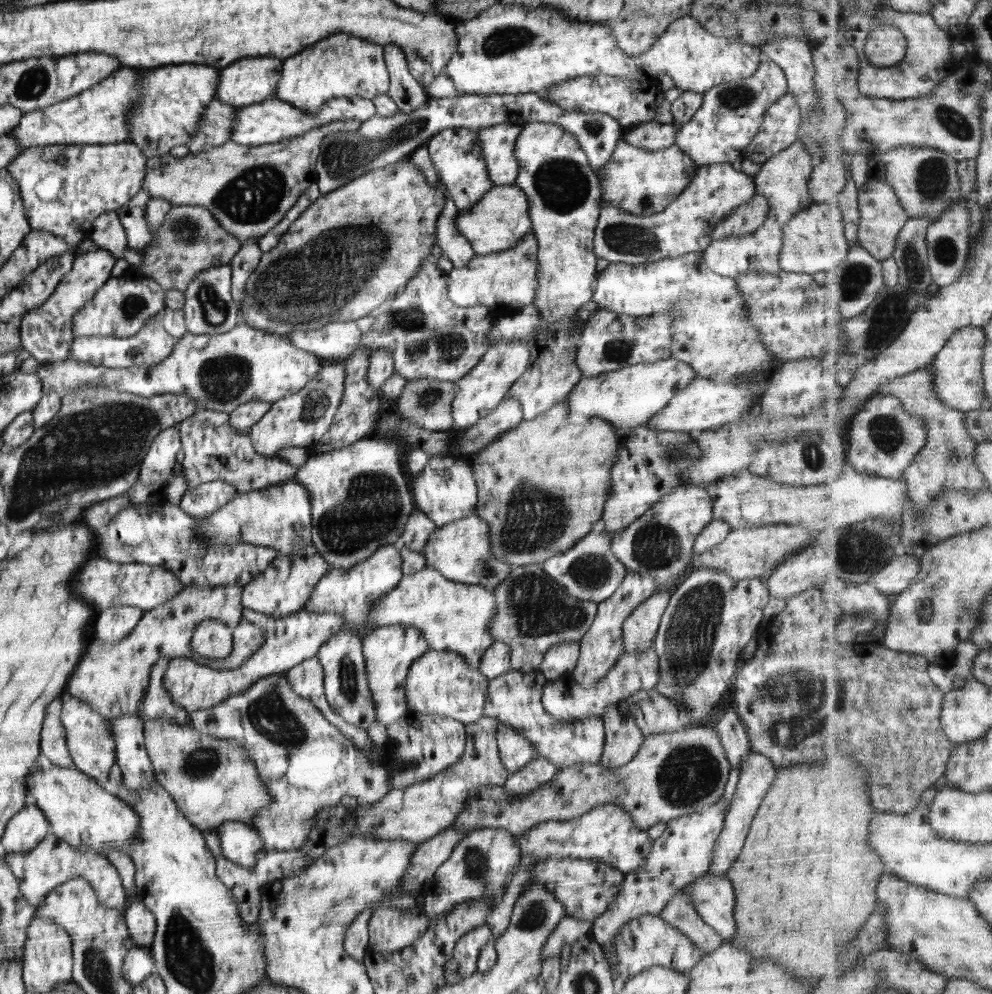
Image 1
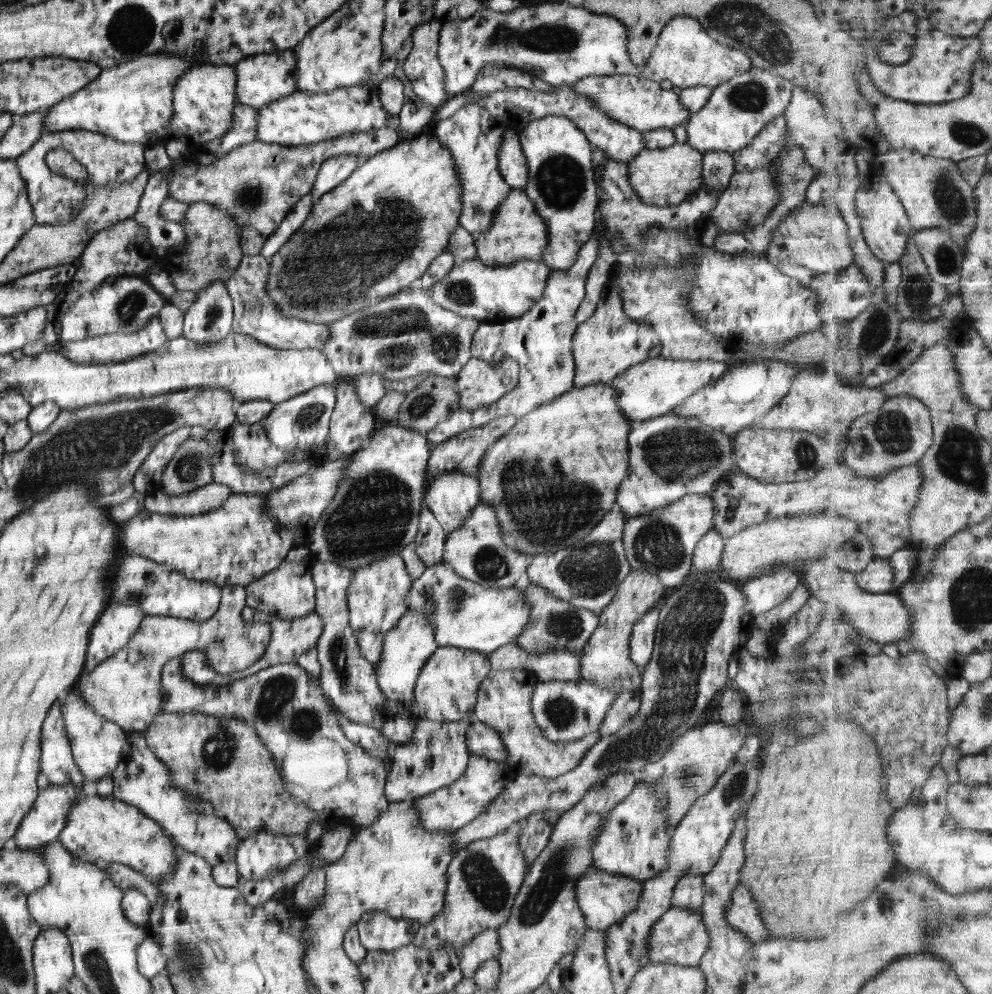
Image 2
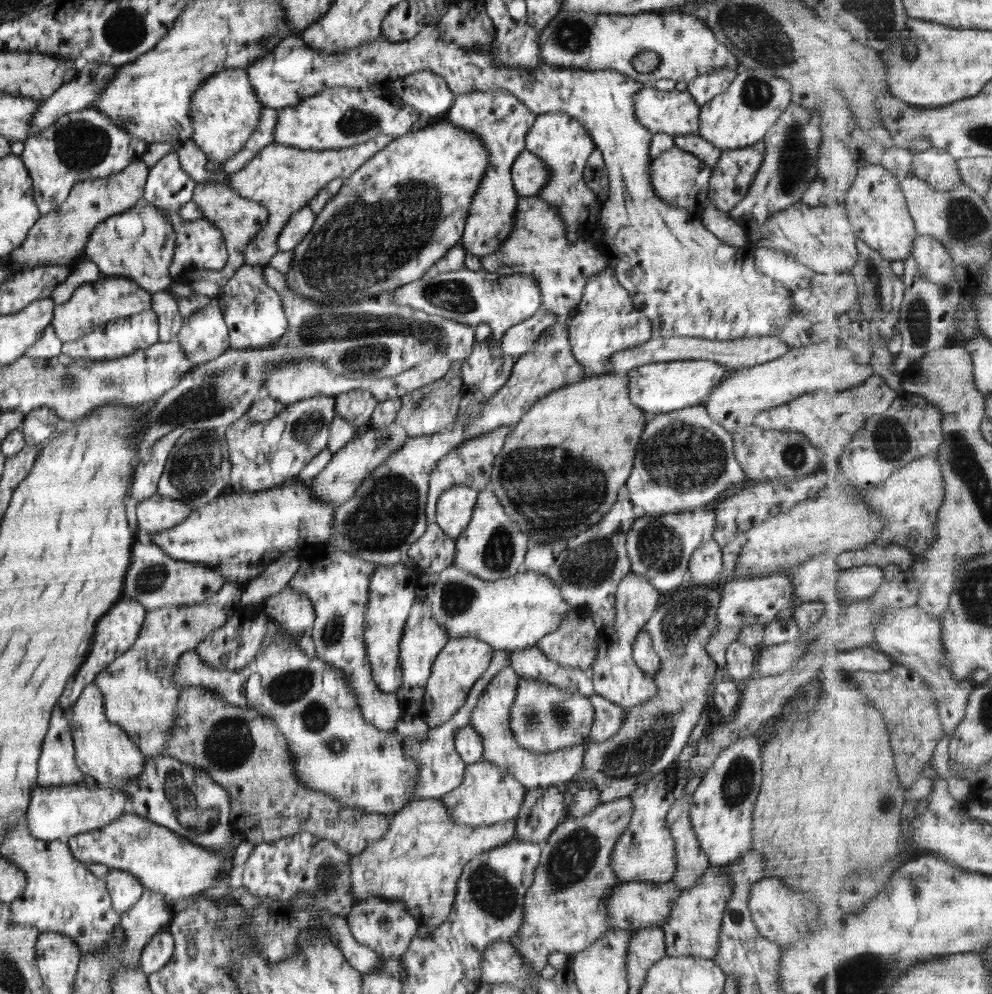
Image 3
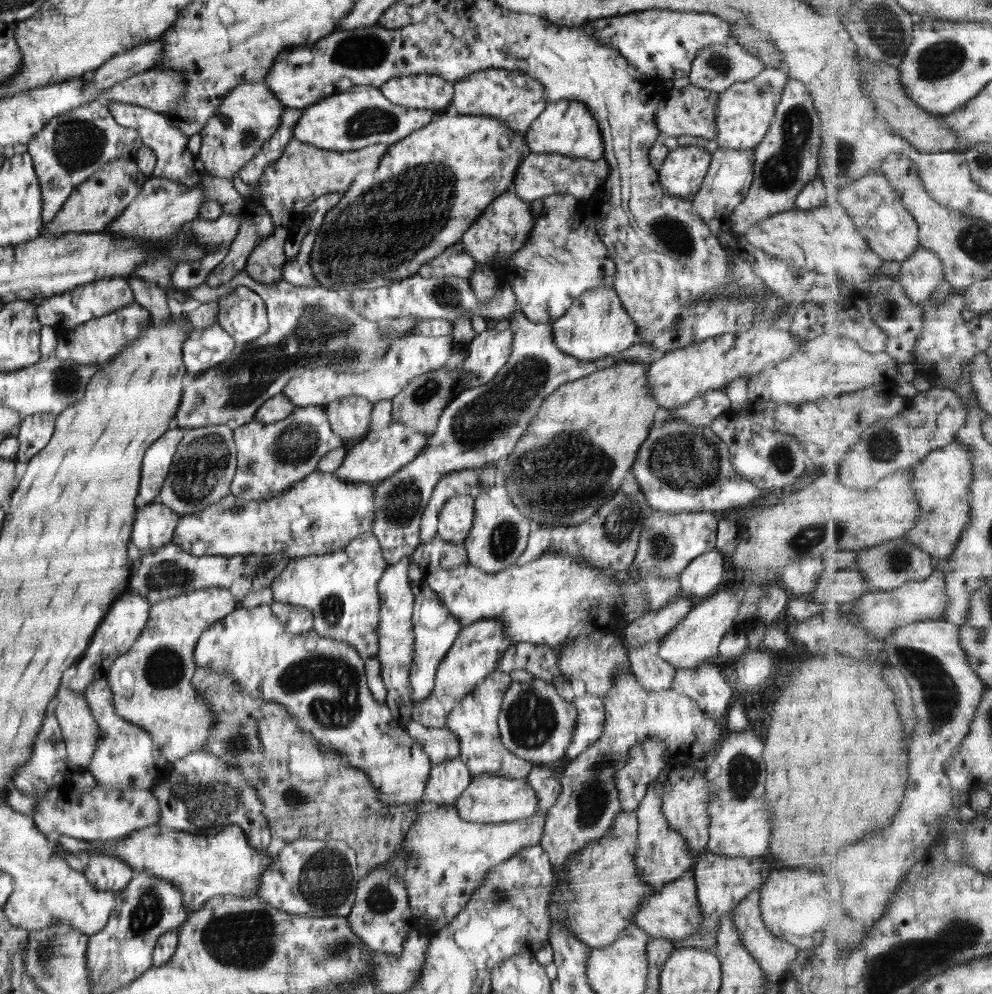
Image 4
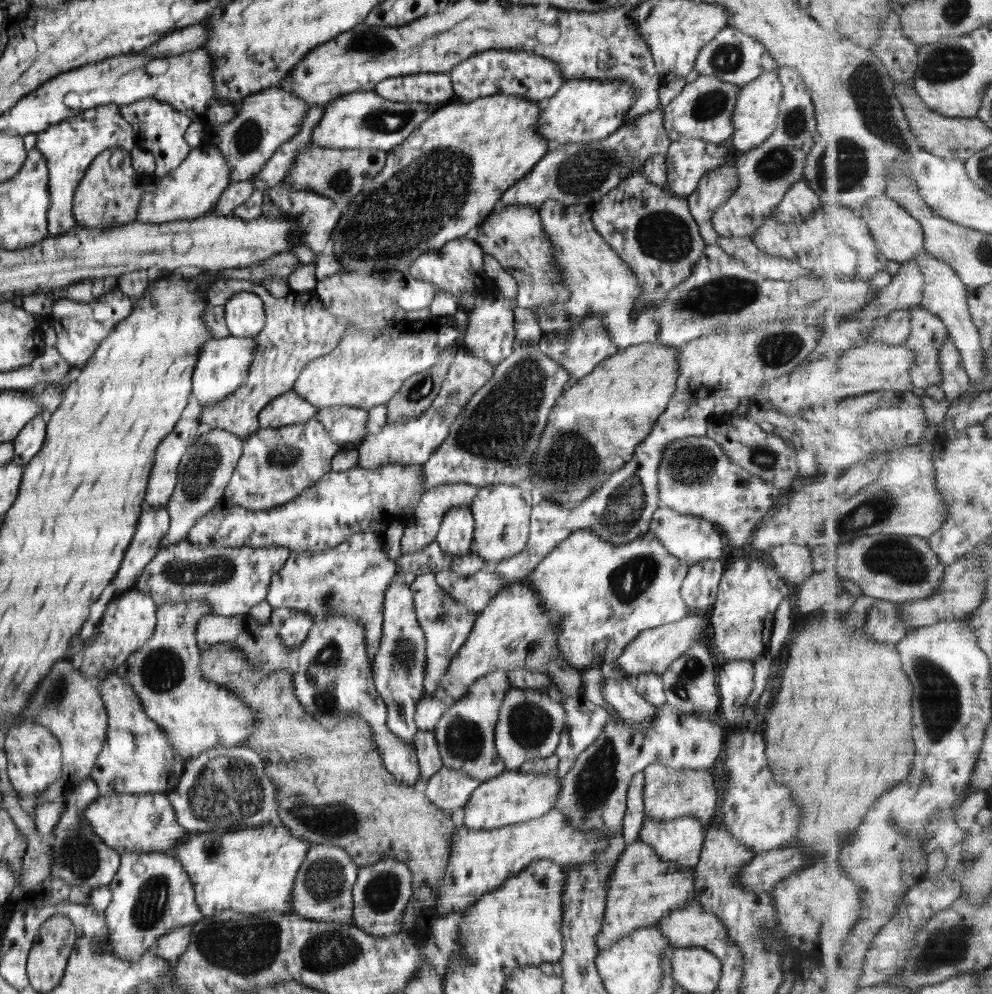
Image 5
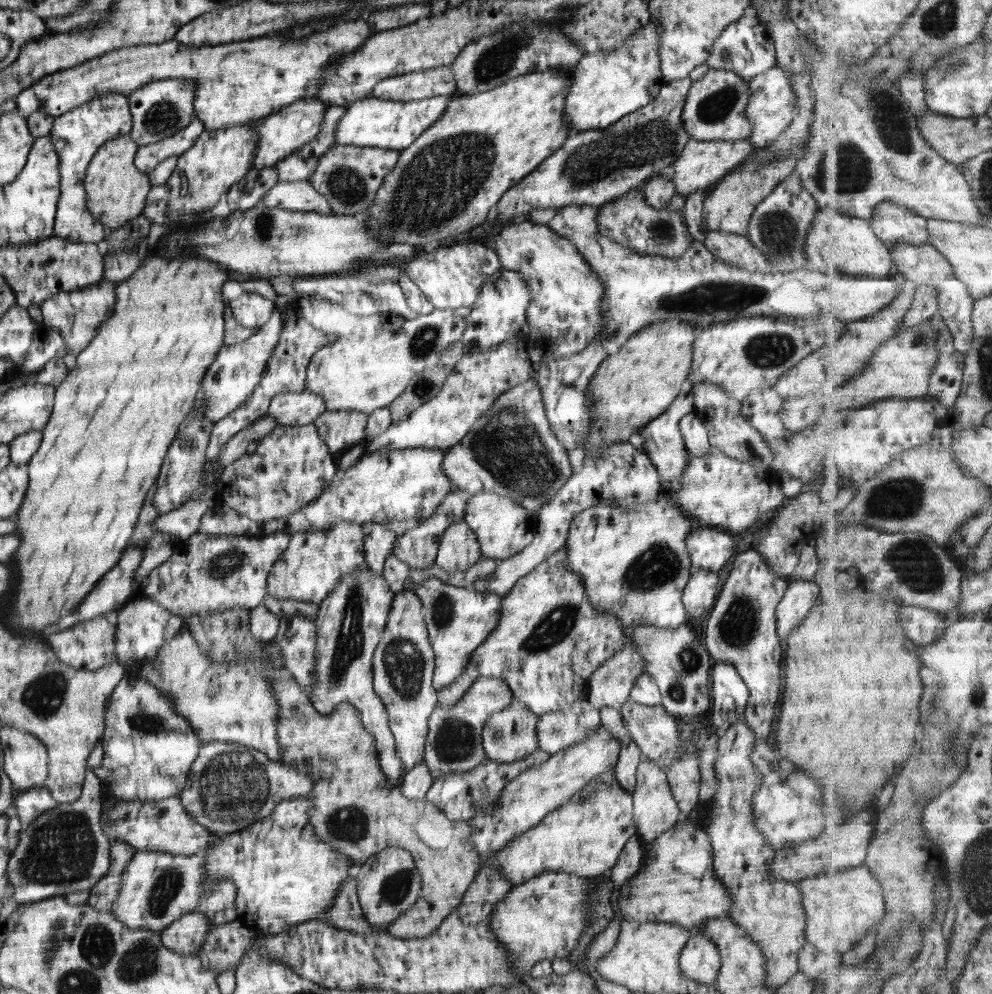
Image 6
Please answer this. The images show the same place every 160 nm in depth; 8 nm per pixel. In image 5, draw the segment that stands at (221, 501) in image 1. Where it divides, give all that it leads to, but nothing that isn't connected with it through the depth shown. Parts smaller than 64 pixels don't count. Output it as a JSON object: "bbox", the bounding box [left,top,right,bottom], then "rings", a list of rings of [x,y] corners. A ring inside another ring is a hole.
{"bbox":[110,507,168,598],"rings":[[[163,507],[141,511],[119,568],[110,580],[114,592],[112,598],[133,588],[143,567],[159,551],[159,541],[167,532],[168,524],[168,512]]]}

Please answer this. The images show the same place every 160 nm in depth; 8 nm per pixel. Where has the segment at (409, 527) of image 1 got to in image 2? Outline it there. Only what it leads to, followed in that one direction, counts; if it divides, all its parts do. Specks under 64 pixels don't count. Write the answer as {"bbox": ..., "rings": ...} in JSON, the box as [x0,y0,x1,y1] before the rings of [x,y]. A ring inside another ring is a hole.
{"bbox":[413,506,446,567],"rings":[[[423,506],[418,517],[413,550],[425,567],[441,562],[445,537],[446,534],[432,512]]]}

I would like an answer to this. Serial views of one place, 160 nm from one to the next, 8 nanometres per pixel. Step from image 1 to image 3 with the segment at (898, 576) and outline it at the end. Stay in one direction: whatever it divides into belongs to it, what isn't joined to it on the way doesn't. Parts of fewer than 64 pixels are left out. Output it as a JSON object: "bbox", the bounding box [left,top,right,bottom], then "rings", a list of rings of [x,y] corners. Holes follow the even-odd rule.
{"bbox":[838,565,885,599],"rings":[[[857,565],[850,569],[842,569],[838,578],[840,596],[851,599],[873,597],[885,582],[885,574],[881,566]]]}

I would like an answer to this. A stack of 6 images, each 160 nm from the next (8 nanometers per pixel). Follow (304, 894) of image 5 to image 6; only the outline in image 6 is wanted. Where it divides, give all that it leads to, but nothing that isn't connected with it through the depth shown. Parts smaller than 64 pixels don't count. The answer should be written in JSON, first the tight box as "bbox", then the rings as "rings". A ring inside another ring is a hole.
{"bbox":[320,866,382,934],"rings":[[[353,866],[350,869],[347,879],[337,889],[334,902],[322,912],[320,918],[332,927],[352,931],[357,934],[367,934],[374,931],[382,932],[381,930],[376,930],[375,927],[372,927],[364,920],[355,889],[355,875],[357,871],[357,866]]]}

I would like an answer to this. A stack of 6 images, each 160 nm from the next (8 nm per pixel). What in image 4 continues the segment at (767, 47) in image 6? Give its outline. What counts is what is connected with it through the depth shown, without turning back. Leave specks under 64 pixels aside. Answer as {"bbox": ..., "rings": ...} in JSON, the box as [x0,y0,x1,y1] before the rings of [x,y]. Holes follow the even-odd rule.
{"bbox":[688,35,765,93],"rings":[[[728,35],[725,42],[705,45],[691,60],[691,68],[688,75],[691,84],[699,88],[720,93],[736,82],[749,80],[761,73],[765,68],[754,54],[737,44],[735,37]]]}

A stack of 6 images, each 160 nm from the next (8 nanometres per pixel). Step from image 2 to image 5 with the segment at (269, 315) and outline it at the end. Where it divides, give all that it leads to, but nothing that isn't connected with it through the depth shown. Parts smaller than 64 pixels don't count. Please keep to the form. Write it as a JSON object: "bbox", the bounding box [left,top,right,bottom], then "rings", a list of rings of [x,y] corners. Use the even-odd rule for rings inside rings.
{"bbox":[224,293,265,338],"rings":[[[253,293],[235,294],[224,305],[224,321],[230,336],[255,338],[265,320],[262,301]]]}

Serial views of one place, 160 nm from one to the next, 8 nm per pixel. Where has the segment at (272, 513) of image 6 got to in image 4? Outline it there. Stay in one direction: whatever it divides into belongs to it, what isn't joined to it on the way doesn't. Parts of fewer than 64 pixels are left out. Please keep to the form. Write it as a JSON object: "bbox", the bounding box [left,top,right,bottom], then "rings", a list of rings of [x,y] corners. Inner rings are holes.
{"bbox":[229,406,342,501],"rings":[[[325,406],[296,407],[291,414],[287,415],[287,418],[279,422],[262,425],[251,420],[247,424],[234,428],[232,439],[236,448],[236,469],[229,485],[232,496],[255,501],[271,498],[315,471],[322,456],[332,448],[342,446],[342,439],[332,432],[326,416]]]}

